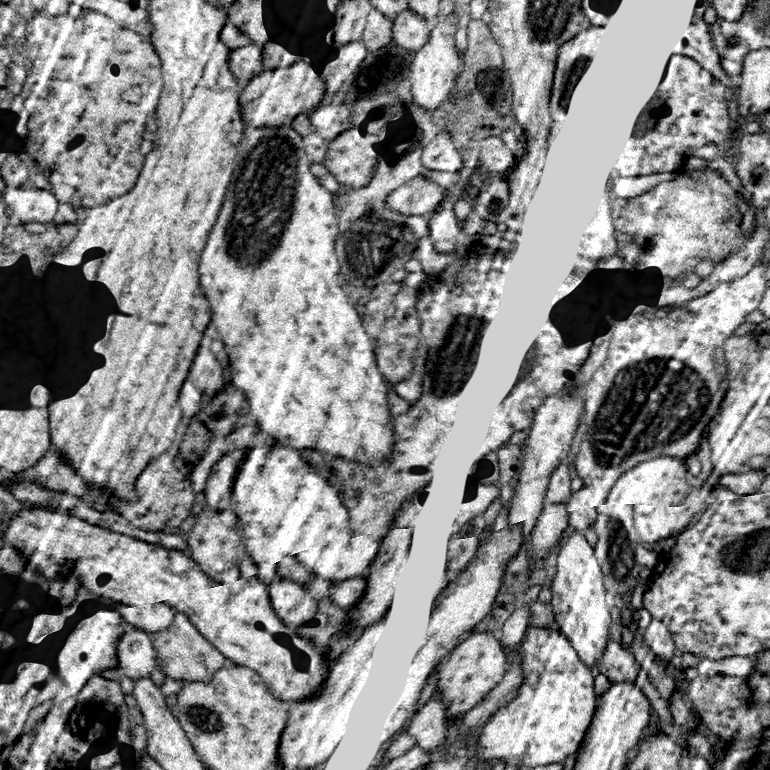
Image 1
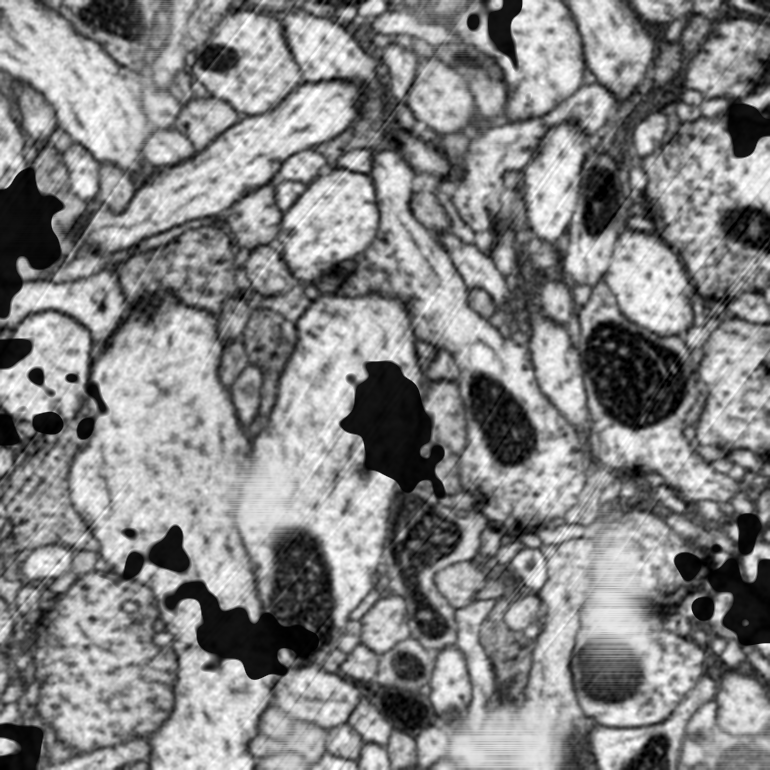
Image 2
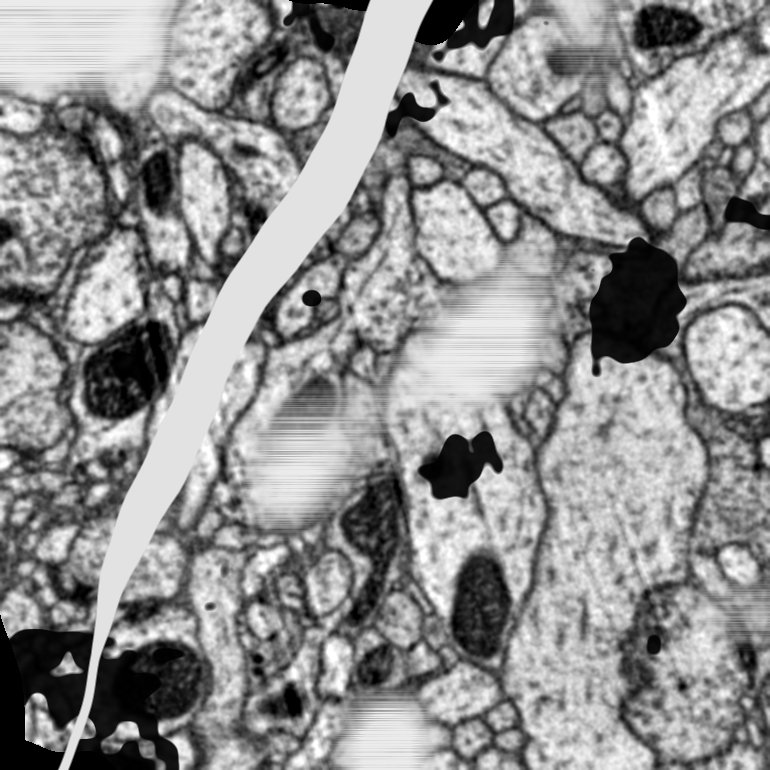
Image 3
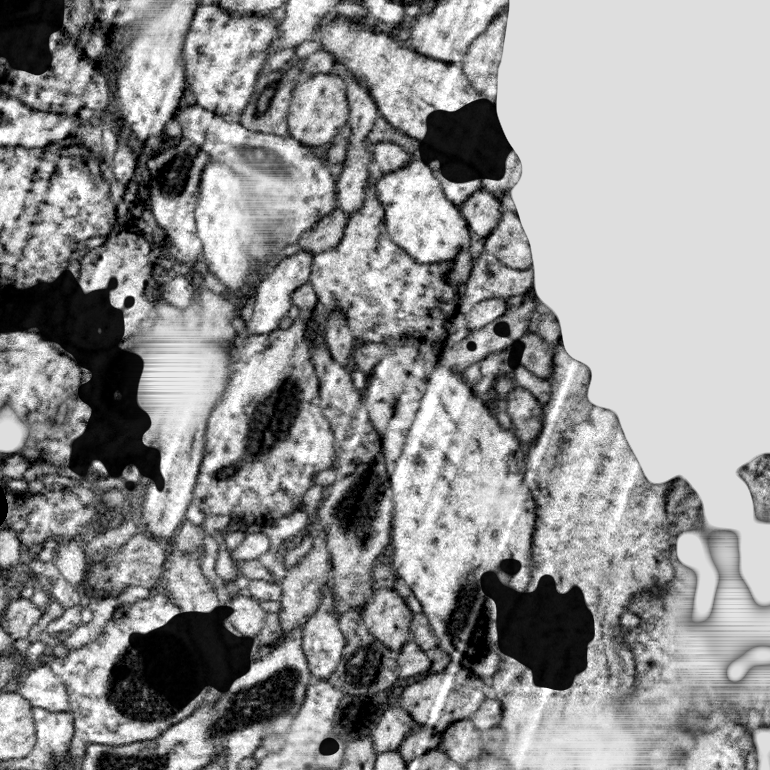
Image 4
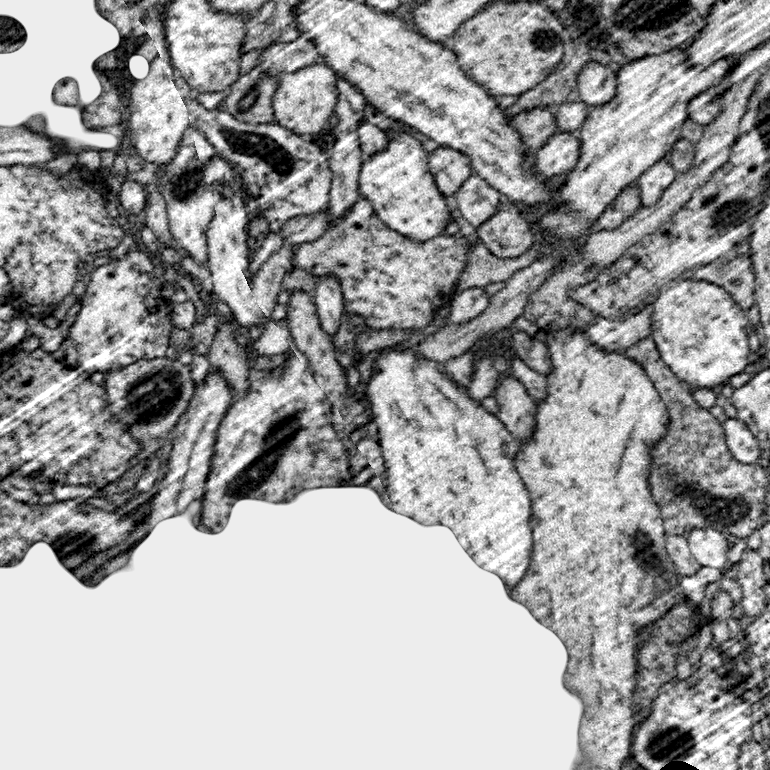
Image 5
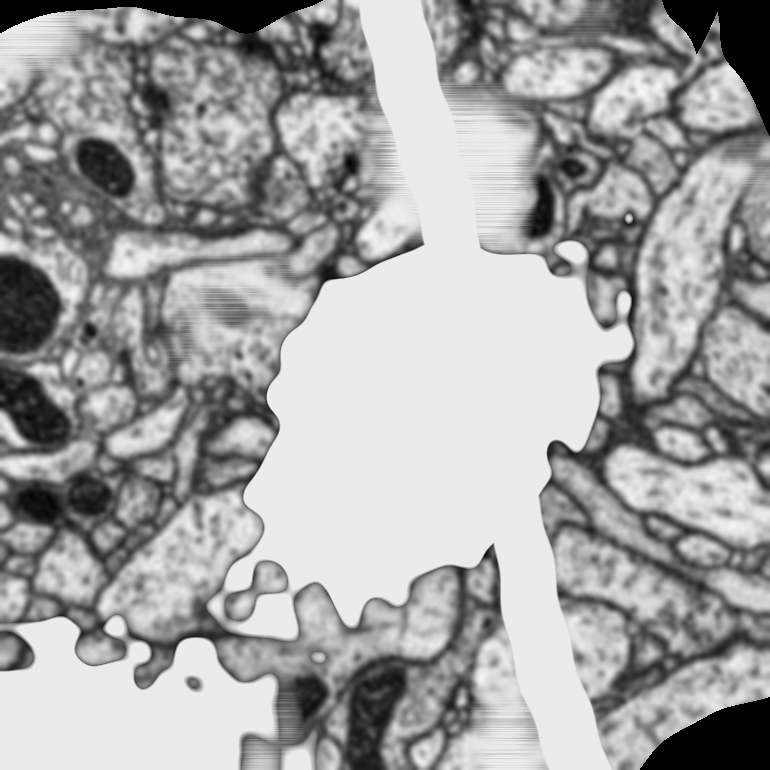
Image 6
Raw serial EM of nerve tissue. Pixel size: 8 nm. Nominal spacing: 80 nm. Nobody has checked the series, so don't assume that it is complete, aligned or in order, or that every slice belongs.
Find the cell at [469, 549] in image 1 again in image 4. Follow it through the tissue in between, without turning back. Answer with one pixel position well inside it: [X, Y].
[327, 232]

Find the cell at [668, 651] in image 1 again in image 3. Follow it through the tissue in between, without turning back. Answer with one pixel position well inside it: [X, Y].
[110, 141]

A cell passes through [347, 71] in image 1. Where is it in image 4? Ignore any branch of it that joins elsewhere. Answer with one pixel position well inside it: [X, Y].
[391, 731]

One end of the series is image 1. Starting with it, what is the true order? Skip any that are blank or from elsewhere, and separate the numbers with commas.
1, 2, 3, 4, 5, 6

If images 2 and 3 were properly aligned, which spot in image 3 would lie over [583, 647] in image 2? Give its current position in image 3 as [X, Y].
[189, 655]

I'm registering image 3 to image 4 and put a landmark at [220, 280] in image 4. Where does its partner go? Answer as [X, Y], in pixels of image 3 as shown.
[205, 273]

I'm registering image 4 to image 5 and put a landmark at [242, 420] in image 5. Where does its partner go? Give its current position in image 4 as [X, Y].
[233, 404]

